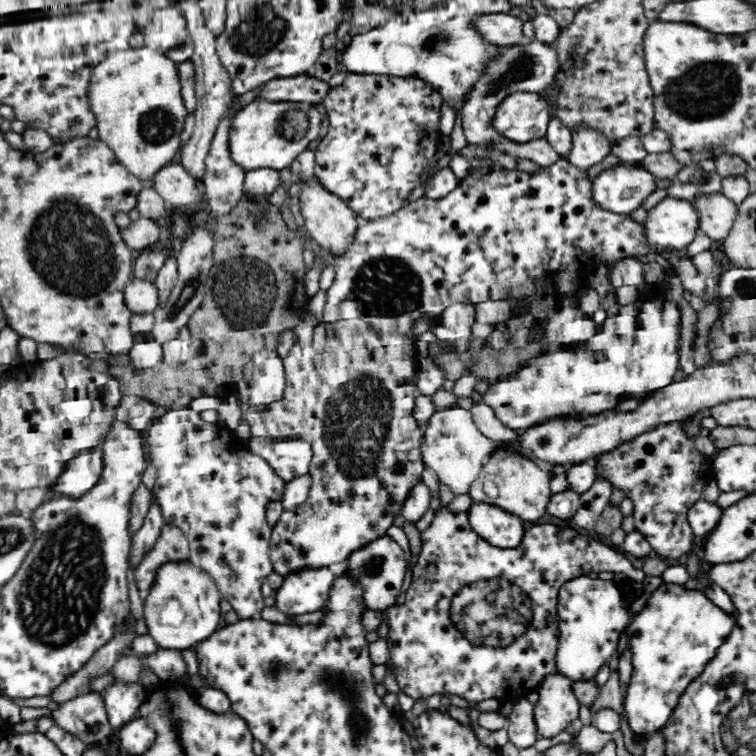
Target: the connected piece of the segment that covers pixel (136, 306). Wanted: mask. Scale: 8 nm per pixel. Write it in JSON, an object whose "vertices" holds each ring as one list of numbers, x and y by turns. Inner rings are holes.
{"vertices":[[135,278,124,288,124,303,133,313,151,313,160,305,159,291,152,281]]}

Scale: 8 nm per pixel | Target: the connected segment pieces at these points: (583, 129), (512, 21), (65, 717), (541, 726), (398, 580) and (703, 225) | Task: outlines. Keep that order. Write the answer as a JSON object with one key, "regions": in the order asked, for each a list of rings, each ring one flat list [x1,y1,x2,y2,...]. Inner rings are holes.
{"regions":[[[578,126,572,132,573,148,566,158,570,164,588,171,611,154,612,146,602,132,587,126]],[[486,14,478,16,474,27,482,34,486,43,499,47,514,46,514,44,528,44,528,39,523,35,525,17,510,16,510,14]],[[90,691,62,703,50,715,56,725,80,737,86,744,98,743,112,732,104,704,102,693]],[[554,669,549,675,546,675,537,687,539,699,534,705,534,720,536,720,536,733,539,738,552,738,566,727,572,720,578,718,580,710,580,701,572,691,573,680,566,675]],[[384,534,378,536,364,549,360,548,352,553,348,558,348,567,344,571,346,571,346,575,350,575,354,581,360,583,366,608,383,612,389,606,396,604,396,598,400,594,400,588,402,588,406,567,403,563,401,547,390,535]],[[724,193,698,194,691,203,699,214,699,231,710,239,724,240,737,217,737,205]]]}

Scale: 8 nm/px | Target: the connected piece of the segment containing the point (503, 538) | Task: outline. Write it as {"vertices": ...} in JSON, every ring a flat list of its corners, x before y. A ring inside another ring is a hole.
{"vertices":[[472,502,468,511,472,531,497,548,518,548,528,530,526,522,488,503]]}

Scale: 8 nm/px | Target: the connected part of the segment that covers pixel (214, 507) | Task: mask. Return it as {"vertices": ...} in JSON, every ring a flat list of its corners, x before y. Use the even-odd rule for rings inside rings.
{"vertices":[[188,406,167,411,163,416,154,418,152,424,145,432,144,440,148,442,150,460,157,468,156,484,153,489,154,498,162,510,164,521,180,528,184,536,186,536,190,554,188,562,206,571,206,574,214,579,222,598,228,600,236,611,238,621,259,617,265,607,264,597,262,596,262,580,274,571,269,556,271,527,267,524,267,507,272,502,282,502,282,496,284,496,284,490,286,490,286,482,282,481,279,476,276,476,274,469,260,455,250,451,247,447,247,441,240,438,236,431,228,430,222,423,210,424,209,422,204,422,202,417,200,417,200,413,190,409]]}

